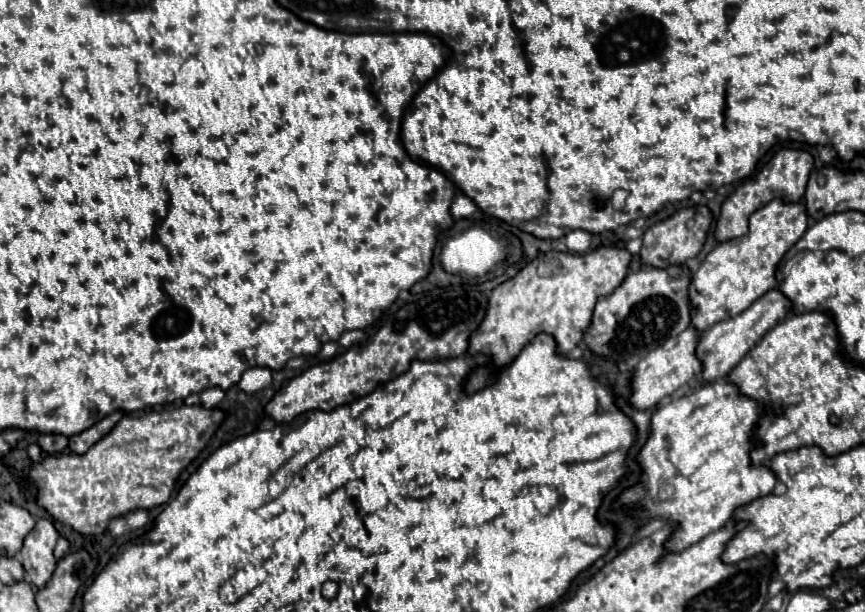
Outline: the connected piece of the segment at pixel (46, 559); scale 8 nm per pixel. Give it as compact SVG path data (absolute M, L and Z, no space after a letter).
M39 518L35 528L27 534L23 548L19 550L19 560L27 572L27 578L37 588L45 586L45 582L49 582L49 578L55 570L57 560L53 556L53 548L55 548L57 538L59 538L59 534L57 534L53 522Z

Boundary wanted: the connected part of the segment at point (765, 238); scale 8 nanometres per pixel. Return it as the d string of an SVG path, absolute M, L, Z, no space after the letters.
M775 198L749 218L749 232L745 236L721 242L713 252L707 254L697 272L689 282L689 306L691 326L697 332L711 328L713 324L733 318L747 310L757 298L777 286L775 270L787 250L805 234L807 214L803 204L785 204Z

